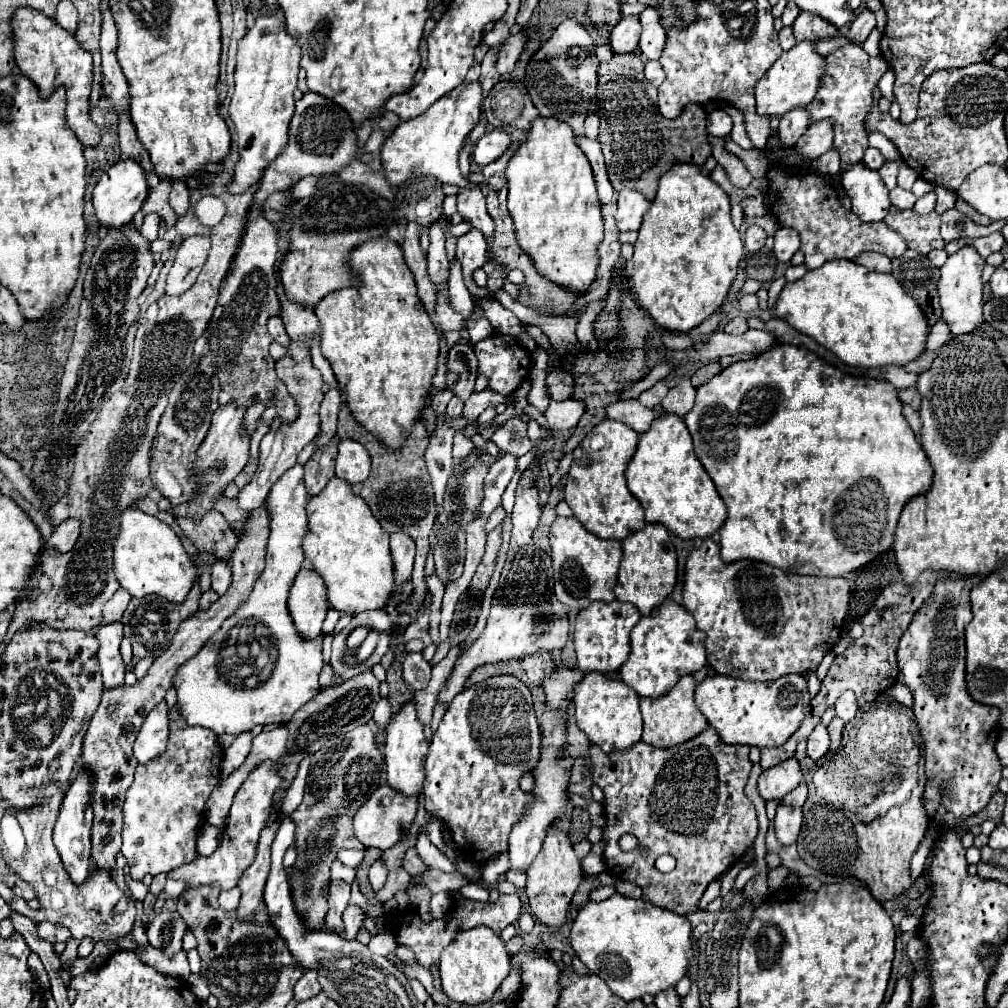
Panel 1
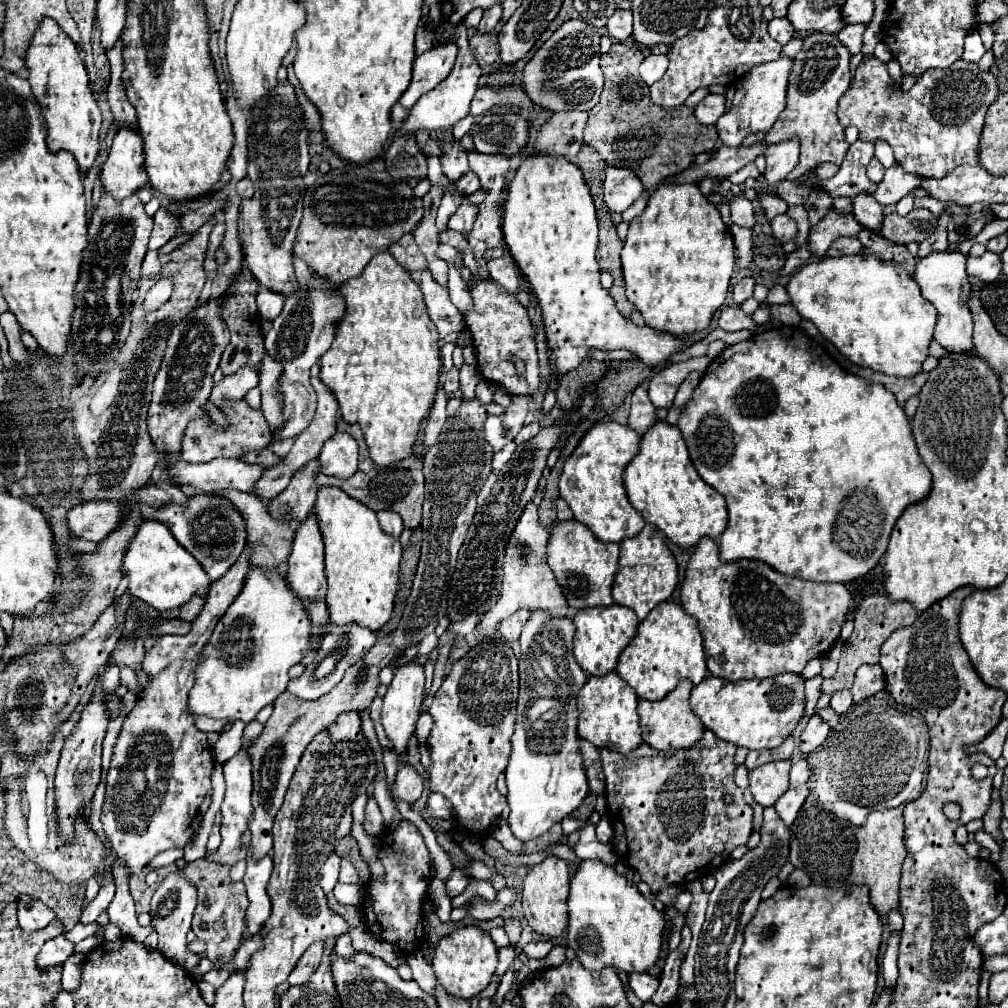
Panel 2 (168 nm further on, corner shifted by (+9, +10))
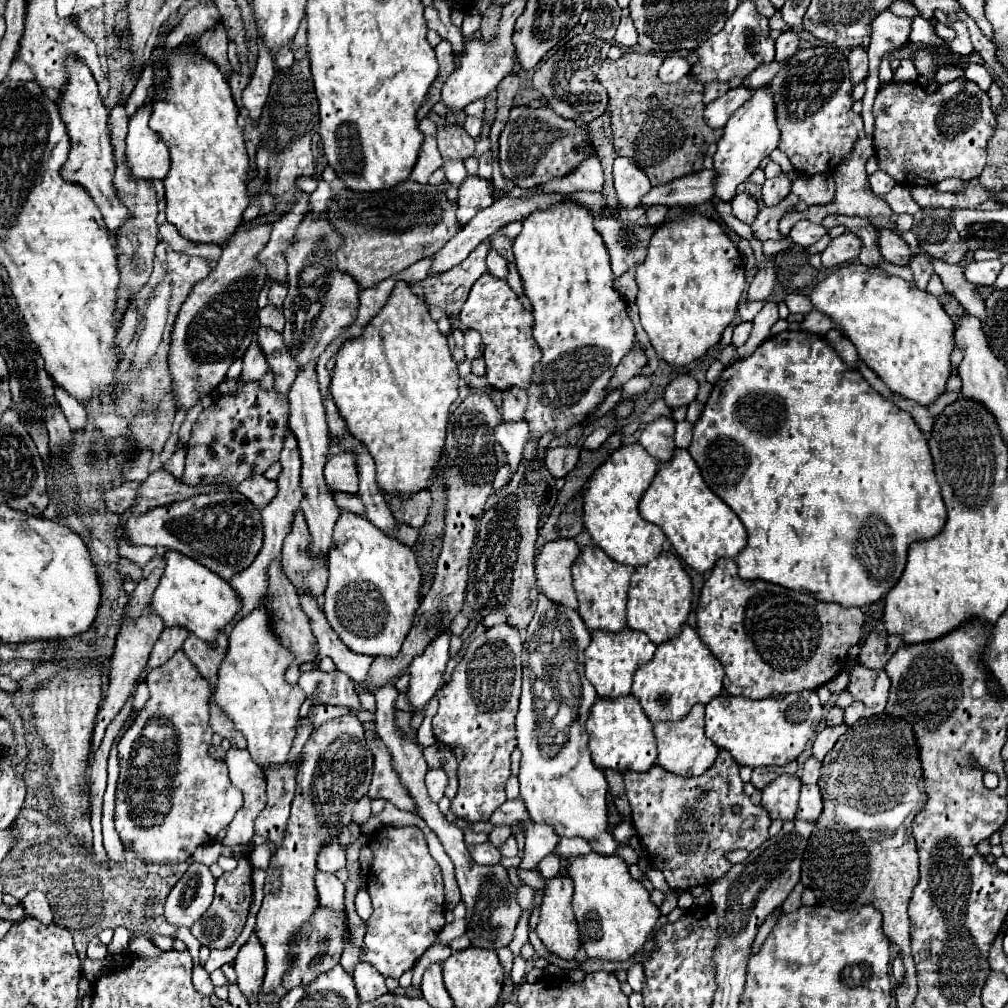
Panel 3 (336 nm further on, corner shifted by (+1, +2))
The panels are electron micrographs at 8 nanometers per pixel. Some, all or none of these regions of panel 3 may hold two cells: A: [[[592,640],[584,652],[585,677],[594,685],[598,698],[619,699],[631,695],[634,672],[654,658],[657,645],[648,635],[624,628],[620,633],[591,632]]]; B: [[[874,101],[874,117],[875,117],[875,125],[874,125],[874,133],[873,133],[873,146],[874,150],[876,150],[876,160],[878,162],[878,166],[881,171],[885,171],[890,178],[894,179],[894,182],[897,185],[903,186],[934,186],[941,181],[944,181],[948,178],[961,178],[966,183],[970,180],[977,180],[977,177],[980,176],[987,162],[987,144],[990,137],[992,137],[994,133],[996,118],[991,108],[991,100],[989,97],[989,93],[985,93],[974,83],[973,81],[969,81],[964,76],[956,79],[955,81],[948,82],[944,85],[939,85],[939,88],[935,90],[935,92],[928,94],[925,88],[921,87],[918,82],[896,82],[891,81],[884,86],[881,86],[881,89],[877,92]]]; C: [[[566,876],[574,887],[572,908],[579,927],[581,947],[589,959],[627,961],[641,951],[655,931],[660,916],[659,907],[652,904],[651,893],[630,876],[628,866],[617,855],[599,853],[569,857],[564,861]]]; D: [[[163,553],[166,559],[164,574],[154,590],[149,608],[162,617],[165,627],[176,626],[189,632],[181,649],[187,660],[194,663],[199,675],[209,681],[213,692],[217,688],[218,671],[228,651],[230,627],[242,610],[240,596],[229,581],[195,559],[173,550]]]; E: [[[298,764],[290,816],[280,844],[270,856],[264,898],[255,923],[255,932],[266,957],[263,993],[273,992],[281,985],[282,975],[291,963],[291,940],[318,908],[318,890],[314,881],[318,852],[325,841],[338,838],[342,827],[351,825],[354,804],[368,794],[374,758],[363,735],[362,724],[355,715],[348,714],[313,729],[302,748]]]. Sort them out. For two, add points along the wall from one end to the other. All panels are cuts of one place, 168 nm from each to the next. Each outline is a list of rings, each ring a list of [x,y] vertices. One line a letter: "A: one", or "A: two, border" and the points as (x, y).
A: one
B: one
C: one
D: two, border (229, 629), (225, 629), (217, 637), (214, 645), (204, 642), (193, 633), (189, 634)
E: one

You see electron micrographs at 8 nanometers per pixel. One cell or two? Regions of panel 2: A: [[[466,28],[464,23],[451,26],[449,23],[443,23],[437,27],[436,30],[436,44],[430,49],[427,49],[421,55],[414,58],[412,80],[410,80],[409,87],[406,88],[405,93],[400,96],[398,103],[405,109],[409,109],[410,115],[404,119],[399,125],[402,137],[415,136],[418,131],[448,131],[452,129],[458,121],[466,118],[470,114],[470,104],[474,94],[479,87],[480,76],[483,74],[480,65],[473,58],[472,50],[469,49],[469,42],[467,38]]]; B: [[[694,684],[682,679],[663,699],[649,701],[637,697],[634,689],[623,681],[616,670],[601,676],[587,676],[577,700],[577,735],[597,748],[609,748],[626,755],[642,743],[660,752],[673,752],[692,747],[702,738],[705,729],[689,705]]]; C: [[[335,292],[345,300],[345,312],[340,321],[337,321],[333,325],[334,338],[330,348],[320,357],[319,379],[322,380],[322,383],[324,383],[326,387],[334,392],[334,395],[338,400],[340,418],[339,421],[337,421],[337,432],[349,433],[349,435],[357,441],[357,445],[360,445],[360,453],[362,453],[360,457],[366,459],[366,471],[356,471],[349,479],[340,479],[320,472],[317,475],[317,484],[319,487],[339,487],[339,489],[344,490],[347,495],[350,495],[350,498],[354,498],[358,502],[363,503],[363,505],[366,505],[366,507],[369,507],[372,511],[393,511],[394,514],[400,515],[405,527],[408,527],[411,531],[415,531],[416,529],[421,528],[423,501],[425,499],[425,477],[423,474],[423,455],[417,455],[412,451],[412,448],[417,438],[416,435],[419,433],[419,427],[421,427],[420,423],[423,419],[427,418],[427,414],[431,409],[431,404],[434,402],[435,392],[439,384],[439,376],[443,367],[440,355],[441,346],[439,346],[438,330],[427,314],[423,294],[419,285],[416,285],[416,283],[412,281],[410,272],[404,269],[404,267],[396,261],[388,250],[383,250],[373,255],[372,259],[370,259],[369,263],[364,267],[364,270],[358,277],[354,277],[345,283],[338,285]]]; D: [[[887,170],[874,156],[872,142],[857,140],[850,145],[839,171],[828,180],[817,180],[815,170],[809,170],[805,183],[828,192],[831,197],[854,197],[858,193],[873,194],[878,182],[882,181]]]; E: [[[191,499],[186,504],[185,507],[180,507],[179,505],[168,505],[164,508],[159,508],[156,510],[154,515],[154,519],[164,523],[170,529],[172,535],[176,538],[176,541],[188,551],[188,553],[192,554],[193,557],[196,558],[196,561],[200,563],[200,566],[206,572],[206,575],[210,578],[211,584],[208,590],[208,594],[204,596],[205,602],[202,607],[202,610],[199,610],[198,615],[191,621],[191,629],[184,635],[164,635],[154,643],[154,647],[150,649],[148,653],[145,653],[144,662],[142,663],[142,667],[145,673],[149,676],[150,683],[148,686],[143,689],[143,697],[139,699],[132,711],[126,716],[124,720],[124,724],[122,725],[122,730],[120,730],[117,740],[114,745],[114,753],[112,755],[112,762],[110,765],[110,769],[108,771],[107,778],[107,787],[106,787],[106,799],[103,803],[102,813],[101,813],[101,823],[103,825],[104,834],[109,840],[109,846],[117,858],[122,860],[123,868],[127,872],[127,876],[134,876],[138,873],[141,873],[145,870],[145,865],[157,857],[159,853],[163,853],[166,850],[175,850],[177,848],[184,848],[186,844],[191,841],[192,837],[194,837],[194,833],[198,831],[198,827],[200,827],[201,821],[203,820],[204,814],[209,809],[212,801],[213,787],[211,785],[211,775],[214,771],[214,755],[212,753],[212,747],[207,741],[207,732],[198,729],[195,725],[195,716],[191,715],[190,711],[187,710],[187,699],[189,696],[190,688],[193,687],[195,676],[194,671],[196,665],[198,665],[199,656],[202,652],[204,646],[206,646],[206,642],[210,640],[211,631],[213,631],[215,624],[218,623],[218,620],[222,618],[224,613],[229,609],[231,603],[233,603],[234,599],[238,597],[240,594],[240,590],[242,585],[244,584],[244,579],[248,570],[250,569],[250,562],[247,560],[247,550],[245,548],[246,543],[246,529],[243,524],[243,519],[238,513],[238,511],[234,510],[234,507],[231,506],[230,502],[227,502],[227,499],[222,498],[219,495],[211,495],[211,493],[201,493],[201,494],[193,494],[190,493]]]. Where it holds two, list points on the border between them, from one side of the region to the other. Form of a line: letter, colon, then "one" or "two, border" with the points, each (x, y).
A: two, border (436, 42), (452, 41), (457, 46), (453, 66), (443, 80), (428, 90), (409, 109)
B: two, border (639, 698), (636, 709), (643, 742)
C: two, border (340, 418), (355, 423), (360, 428), (368, 455), (378, 464), (386, 465), (412, 453)
D: two, border (874, 156), (867, 164), (866, 175), (877, 183)
E: two, border (245, 548), (228, 570), (211, 582)

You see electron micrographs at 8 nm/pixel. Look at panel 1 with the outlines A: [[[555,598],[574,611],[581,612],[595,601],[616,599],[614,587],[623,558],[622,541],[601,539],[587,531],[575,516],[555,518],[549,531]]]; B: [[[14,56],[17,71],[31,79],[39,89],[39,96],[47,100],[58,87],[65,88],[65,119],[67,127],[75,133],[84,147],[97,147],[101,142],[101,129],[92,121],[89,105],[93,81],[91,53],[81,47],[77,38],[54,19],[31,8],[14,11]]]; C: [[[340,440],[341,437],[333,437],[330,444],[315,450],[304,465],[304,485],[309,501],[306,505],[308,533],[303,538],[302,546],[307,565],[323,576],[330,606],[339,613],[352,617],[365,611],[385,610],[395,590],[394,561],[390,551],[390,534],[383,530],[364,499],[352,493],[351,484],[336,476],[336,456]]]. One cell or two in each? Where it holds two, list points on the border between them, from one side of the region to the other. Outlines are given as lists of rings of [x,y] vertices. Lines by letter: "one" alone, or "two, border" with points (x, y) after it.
A: one
B: one
C: two, border (335, 477), (324, 486), (321, 492), (309, 498)

